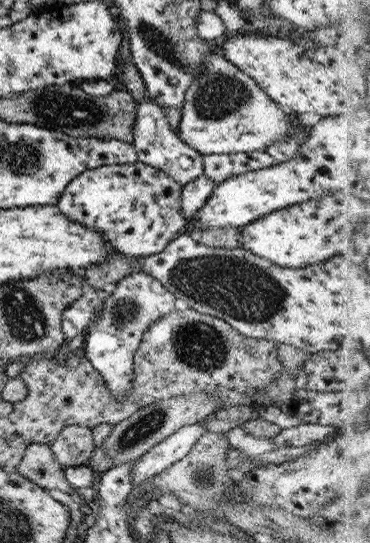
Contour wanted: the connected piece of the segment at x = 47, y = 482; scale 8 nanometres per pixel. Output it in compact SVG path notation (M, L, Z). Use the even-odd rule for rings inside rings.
M29 444L16 468L21 477L31 483L44 488L60 490L76 499L77 492L71 491L70 485L65 481L63 469L55 462L49 445Z

